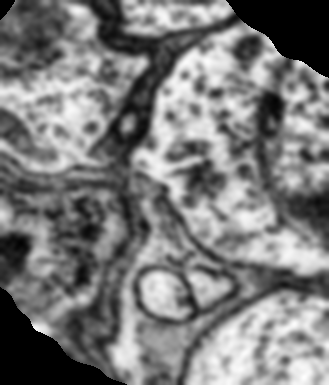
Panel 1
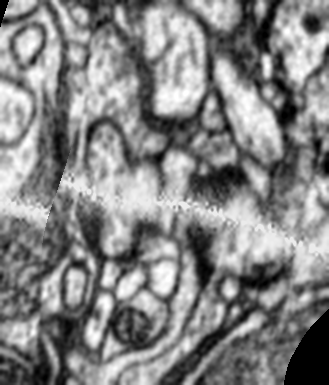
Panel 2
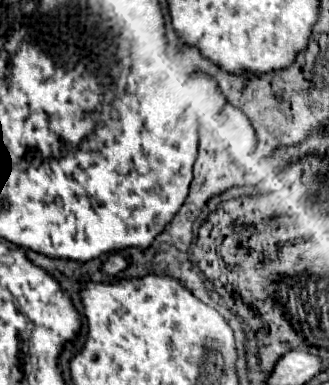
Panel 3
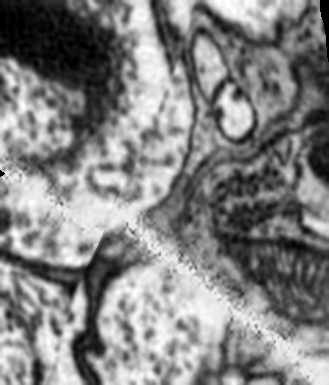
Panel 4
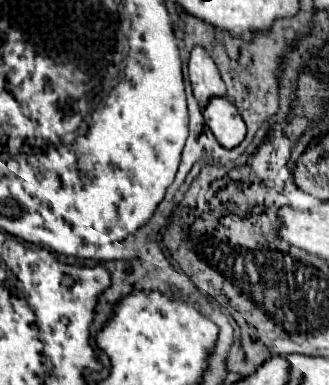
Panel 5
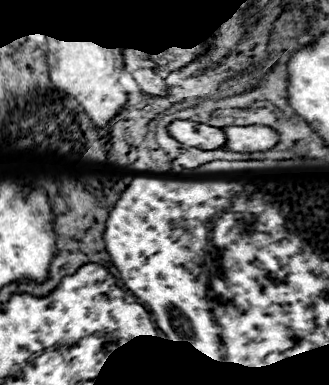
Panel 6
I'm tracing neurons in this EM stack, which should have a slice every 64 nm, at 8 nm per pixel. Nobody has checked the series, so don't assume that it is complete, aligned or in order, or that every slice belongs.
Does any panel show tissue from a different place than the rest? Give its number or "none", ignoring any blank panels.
2

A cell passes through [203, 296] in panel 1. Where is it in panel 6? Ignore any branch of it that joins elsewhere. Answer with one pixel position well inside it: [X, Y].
[253, 137]

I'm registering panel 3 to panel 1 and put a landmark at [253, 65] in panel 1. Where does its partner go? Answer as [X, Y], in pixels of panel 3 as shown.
[10, 189]

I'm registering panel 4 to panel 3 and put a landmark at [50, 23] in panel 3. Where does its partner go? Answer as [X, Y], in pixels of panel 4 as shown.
[27, 23]

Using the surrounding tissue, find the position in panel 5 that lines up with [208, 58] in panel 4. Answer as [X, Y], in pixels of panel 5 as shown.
[202, 81]

